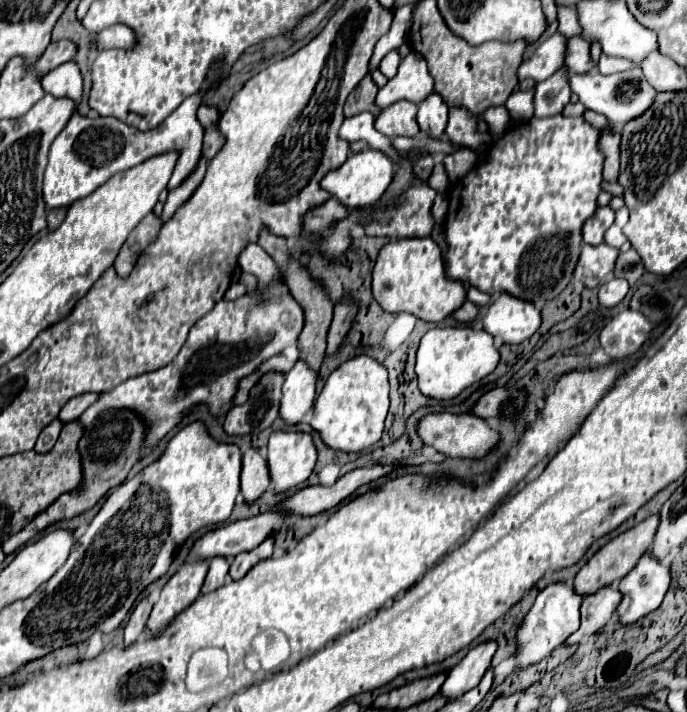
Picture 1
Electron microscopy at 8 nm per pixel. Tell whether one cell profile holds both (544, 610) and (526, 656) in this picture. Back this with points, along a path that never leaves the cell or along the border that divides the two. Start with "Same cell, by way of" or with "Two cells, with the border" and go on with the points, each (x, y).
Same cell, by way of (547, 633)

